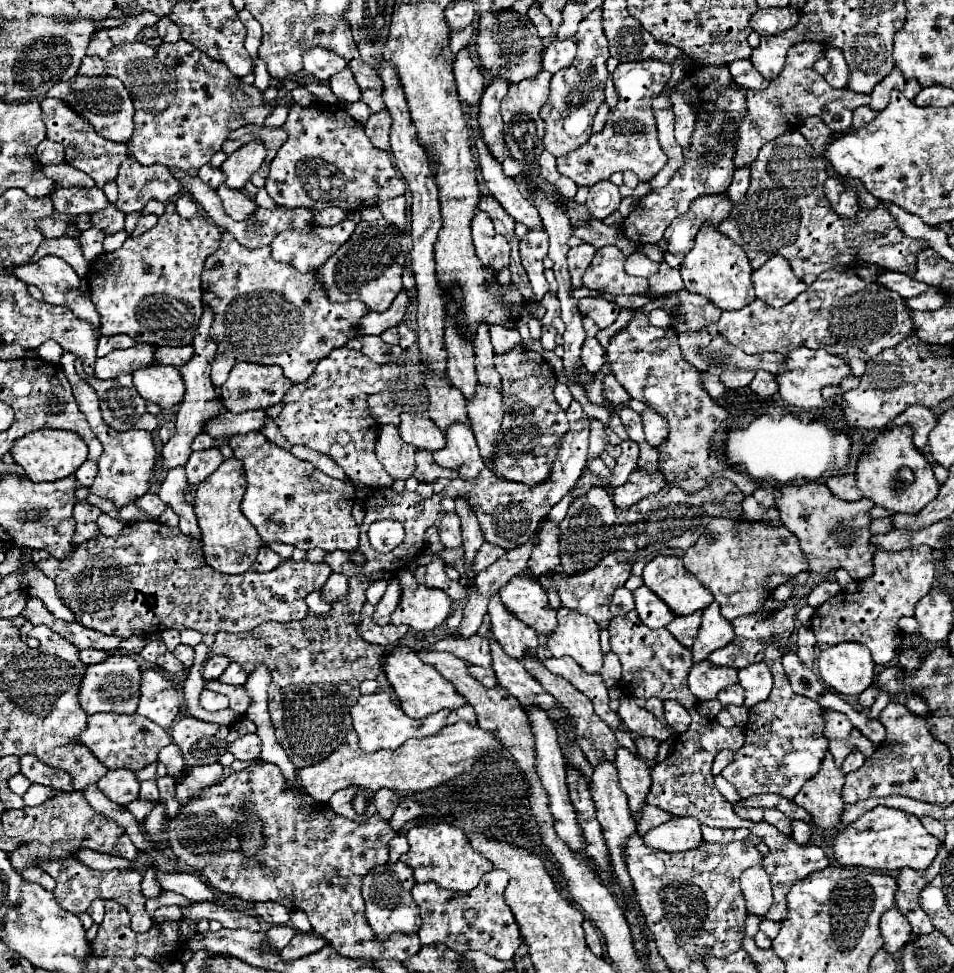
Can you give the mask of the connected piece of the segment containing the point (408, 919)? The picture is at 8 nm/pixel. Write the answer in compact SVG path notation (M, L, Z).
M403 861L379 865L363 877L363 899L367 905L365 915L371 929L377 933L381 941L387 941L389 935L395 931L401 931L407 935L419 931L421 917L419 917L419 907L411 897L413 885L415 885L415 877L411 873L411 867L403 865Z

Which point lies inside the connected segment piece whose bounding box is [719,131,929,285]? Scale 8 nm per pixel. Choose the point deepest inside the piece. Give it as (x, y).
(784, 212)

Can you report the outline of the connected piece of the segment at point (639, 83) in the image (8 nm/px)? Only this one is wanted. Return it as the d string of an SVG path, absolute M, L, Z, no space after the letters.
M633 61L633 63L619 63L619 67L615 69L613 73L613 79L615 79L615 91L619 95L619 101L617 105L609 111L607 115L607 121L605 121L605 127L603 131L599 133L593 133L589 137L589 141L585 145L581 145L579 149L571 151L569 155L563 155L557 159L557 171L561 175L567 175L575 181L575 185L579 187L591 187L595 185L597 181L605 181L609 179L613 173L617 171L635 171L637 177L641 181L651 181L661 169L663 165L667 163L667 155L663 153L661 145L659 145L659 139L657 139L657 129L655 129L655 117L653 117L653 109L651 109L651 99L663 91L667 79L671 77L671 65L663 65L659 61Z

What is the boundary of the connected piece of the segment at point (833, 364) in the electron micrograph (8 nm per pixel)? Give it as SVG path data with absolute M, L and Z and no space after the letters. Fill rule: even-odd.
M799 347L785 355L783 369L779 369L779 373L775 375L775 381L779 385L779 395L785 403L801 407L801 409L815 409L815 407L831 407L833 405L831 401L825 401L821 397L821 389L827 385L839 385L841 379L847 375L851 375L851 369L845 359L841 359L837 355L829 355L823 349L813 351L807 347Z

